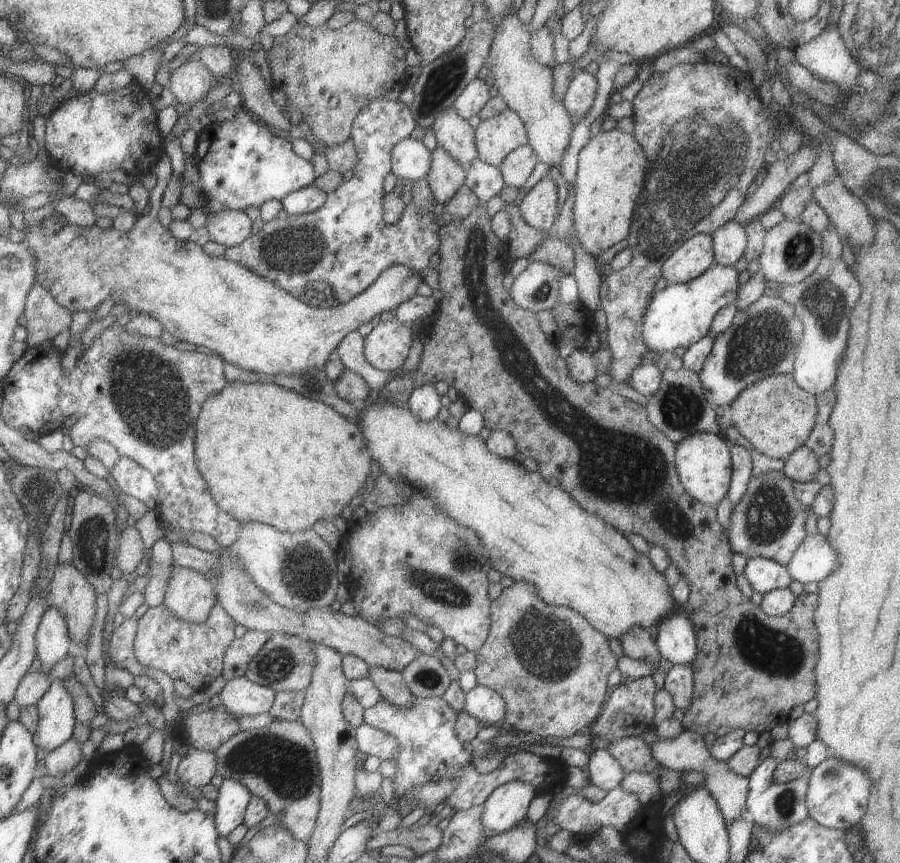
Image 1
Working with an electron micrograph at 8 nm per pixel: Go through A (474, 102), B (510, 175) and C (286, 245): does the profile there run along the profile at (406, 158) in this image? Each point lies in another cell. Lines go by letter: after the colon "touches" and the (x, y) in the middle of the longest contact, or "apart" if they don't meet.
A: apart
B: apart
C: touches (392, 147)

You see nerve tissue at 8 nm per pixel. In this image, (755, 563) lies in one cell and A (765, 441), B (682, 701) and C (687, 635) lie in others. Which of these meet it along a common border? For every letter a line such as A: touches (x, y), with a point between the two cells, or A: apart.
A: apart
B: apart
C: apart

